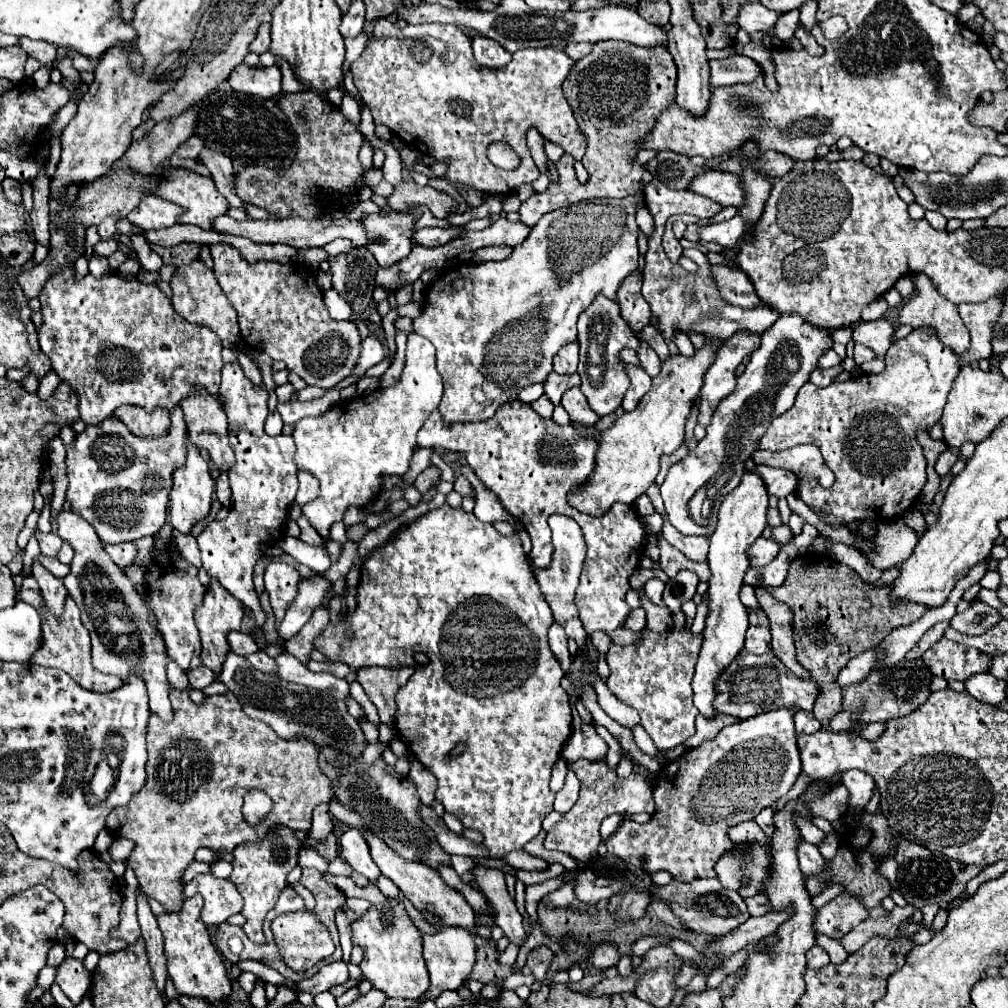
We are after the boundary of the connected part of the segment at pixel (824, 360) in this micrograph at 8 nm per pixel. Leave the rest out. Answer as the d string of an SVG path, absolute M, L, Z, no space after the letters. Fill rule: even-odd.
M830 349L830 351L826 351L826 355L822 355L822 357L820 357L818 367L828 369L828 367L836 367L836 365L840 365L840 363L842 363L842 359L836 355L836 351L834 351L834 349Z

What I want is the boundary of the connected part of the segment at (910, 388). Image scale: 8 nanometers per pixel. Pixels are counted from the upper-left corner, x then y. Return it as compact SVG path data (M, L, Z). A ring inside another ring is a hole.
M996 295L996 299L988 299L984 303L960 303L958 313L970 333L970 347L964 355L956 355L956 351L948 349L932 329L920 327L914 329L908 337L900 339L888 353L886 353L886 369L878 375L858 375L848 381L832 383L830 387L816 387L806 383L792 405L784 415L776 417L770 427L766 429L764 437L760 437L758 449L762 451L784 451L794 445L812 443L820 449L826 467L834 473L836 481L830 489L820 487L820 483L812 477L802 477L798 483L798 497L820 517L826 525L832 527L848 527L856 521L870 521L870 513L878 511L880 519L902 517L910 511L914 499L920 497L926 485L926 457L922 453L922 445L918 443L916 435L920 431L930 431L946 405L946 395L954 383L956 373L960 367L970 365L978 359L988 359L992 355L992 331L1004 307L1004 295Z

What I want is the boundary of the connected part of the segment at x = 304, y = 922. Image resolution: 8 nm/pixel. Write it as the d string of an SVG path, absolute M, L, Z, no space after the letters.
M296 883L292 885L294 891L298 895L302 895L304 903L306 903L306 911L298 911L298 913L286 913L286 915L280 915L278 919L274 919L272 923L272 931L274 931L274 937L276 937L276 945L280 949L280 955L284 957L286 965L294 971L308 971L312 967L316 967L320 961L328 959L332 953L334 953L334 943L328 935L328 929L316 919L314 915L314 897L312 893L302 885L302 883Z

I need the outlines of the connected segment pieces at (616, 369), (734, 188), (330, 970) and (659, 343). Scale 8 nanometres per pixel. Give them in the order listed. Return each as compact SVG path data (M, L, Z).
M596 295L586 311L578 319L578 343L580 343L580 363L578 373L582 377L582 393L590 407L602 417L612 413L622 405L622 397L628 391L626 363L620 359L620 351L626 347L638 347L638 339L632 337L630 327L620 317L620 307L616 301Z
M708 171L704 175L698 175L688 189L710 197L720 205L740 207L740 203L744 203L744 191L740 191L740 179L736 179L736 173Z
M344 961L322 965L318 973L314 973L308 979L302 979L296 983L296 991L306 991L310 995L318 995L322 991L328 991L332 985L344 985L348 979L348 965Z
M648 325L648 327L642 331L642 335L644 335L644 341L656 351L656 355L660 357L660 361L666 361L666 359L668 359L668 345L666 345L664 337L660 335L660 331L658 331L654 325Z

